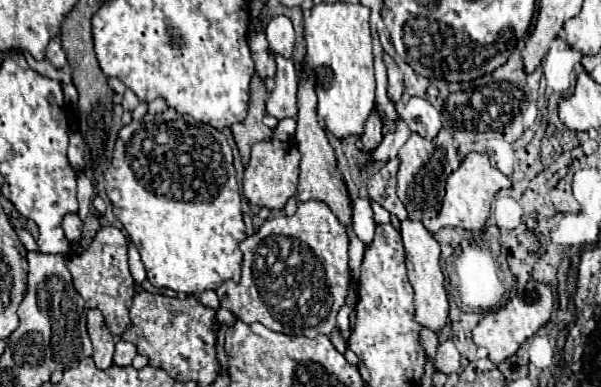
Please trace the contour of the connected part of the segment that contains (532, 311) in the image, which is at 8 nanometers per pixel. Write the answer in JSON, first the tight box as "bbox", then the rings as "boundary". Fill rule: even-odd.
{"bbox":[473,281,553,363],"boundary":[[[527,281],[525,285],[525,297],[513,297],[503,309],[497,313],[487,313],[479,325],[473,329],[473,341],[479,347],[485,347],[489,351],[489,359],[493,363],[501,363],[507,357],[515,355],[521,343],[537,333],[551,317],[553,311],[553,293],[547,285],[537,283],[537,281]]]}

